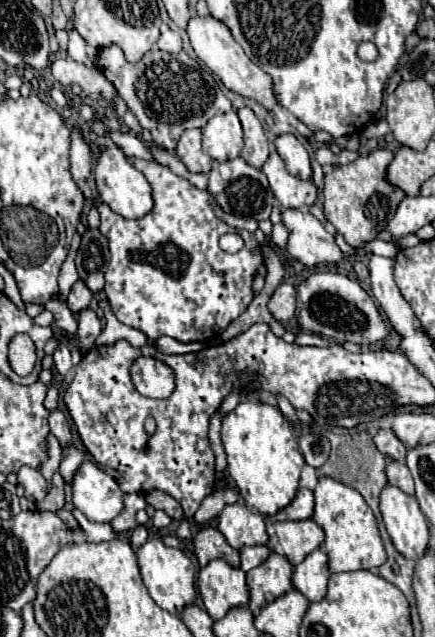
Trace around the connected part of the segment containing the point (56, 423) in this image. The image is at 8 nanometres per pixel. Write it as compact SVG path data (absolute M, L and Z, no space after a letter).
M59 408L51 410L51 414L49 414L49 428L51 428L51 434L57 436L57 440L61 442L61 446L67 446L71 442L69 424L65 420L65 414Z

